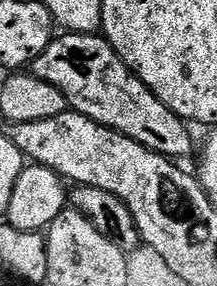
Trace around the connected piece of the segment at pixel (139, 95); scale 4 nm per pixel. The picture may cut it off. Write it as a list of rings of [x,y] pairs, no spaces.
[[[71,31],[61,35],[50,40],[43,54],[33,59],[32,75],[60,90],[72,111],[139,142],[147,150],[170,158],[192,154],[190,125],[155,98],[153,91],[115,54],[104,35]]]

